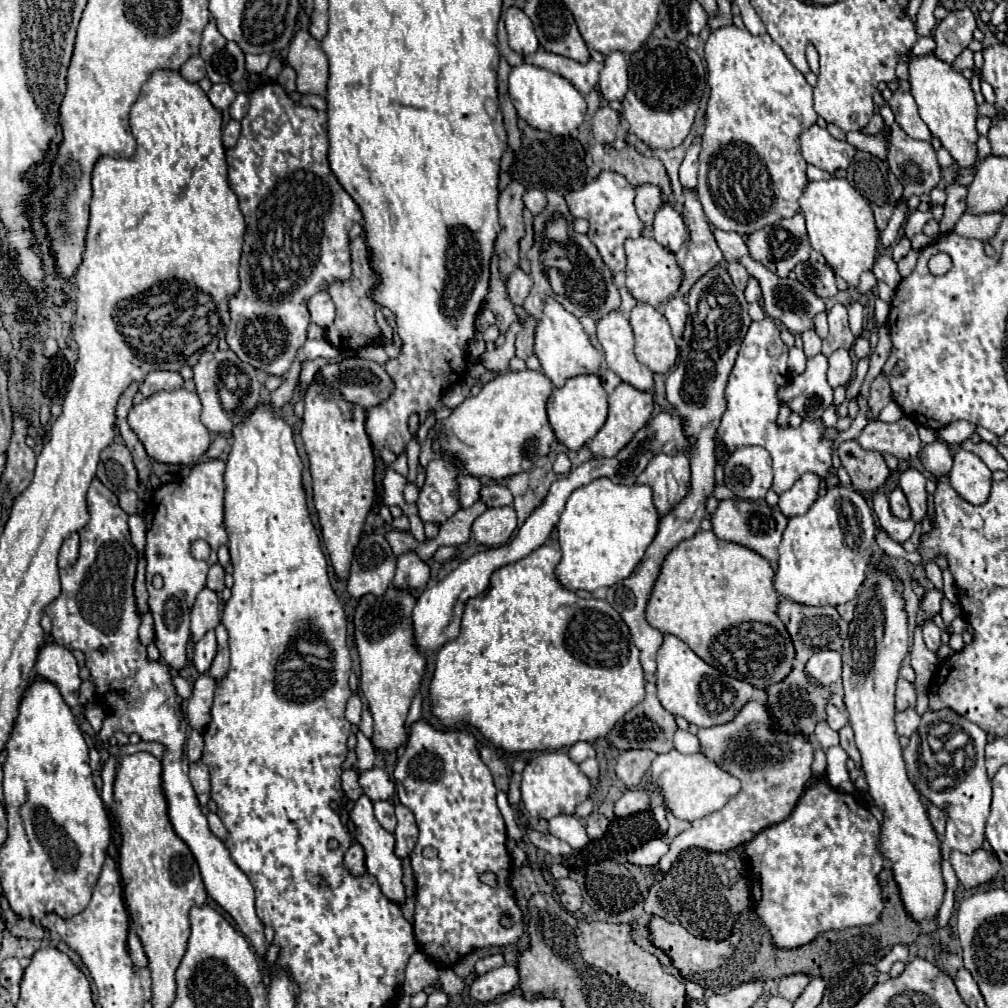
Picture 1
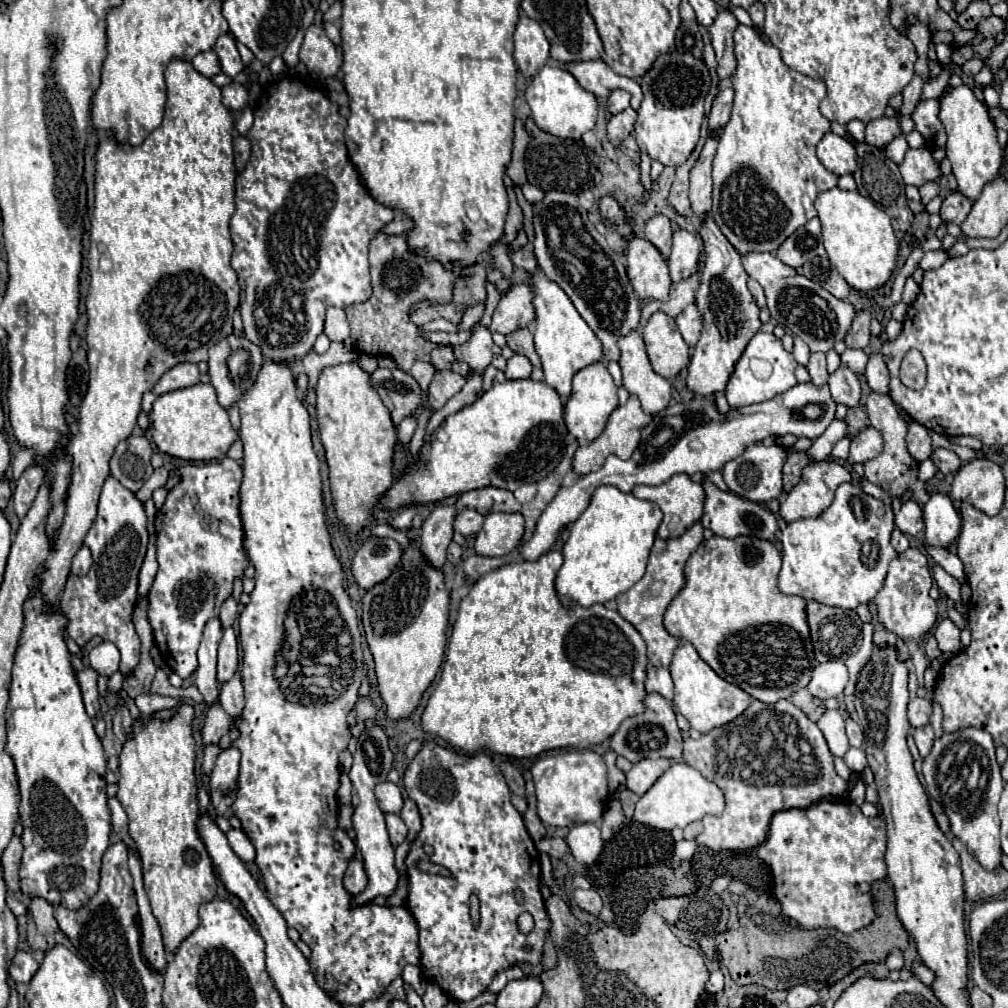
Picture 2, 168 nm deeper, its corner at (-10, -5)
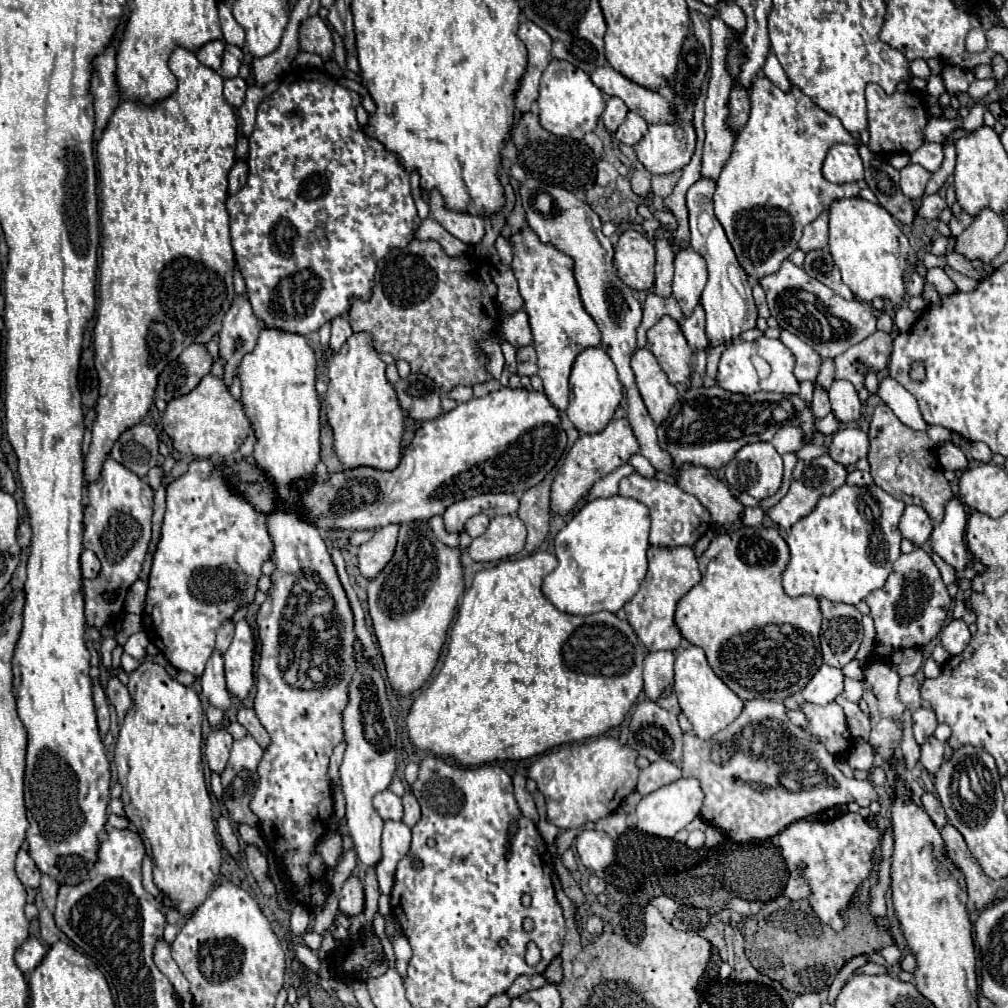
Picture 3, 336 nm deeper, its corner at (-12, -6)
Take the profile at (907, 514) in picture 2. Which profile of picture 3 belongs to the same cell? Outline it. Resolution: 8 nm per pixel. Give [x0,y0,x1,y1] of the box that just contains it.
[900,506,934,546]

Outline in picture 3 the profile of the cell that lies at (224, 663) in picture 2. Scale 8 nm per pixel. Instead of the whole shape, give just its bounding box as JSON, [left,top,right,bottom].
[224,620,254,698]

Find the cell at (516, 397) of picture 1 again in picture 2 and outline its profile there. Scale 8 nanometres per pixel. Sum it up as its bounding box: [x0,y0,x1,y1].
[378,379,566,513]

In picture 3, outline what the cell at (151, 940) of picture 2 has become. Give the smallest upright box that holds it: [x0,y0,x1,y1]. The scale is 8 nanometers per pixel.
[154,938,190,1002]

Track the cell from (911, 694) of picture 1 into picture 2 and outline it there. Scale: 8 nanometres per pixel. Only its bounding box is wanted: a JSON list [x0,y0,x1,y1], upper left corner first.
[908,697,932,727]

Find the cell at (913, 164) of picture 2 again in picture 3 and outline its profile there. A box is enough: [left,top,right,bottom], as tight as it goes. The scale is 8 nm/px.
[900,164,932,200]

